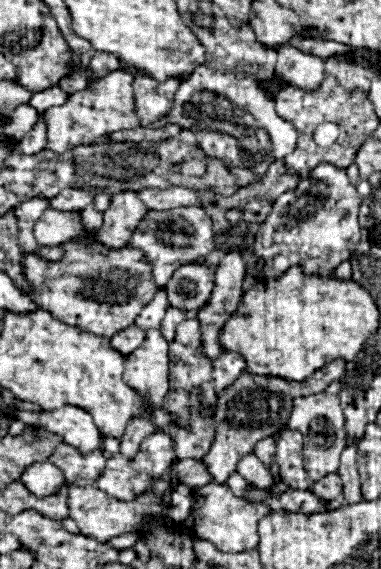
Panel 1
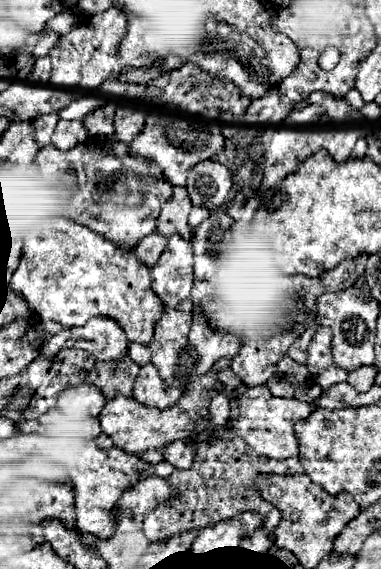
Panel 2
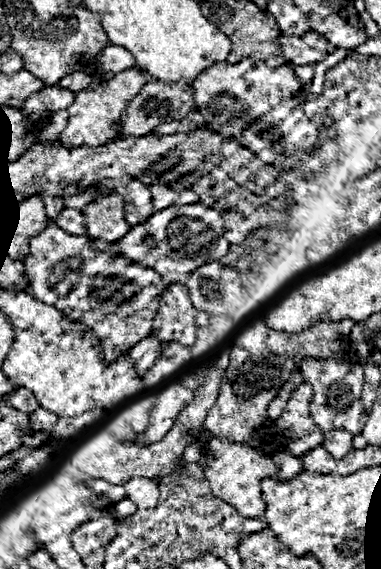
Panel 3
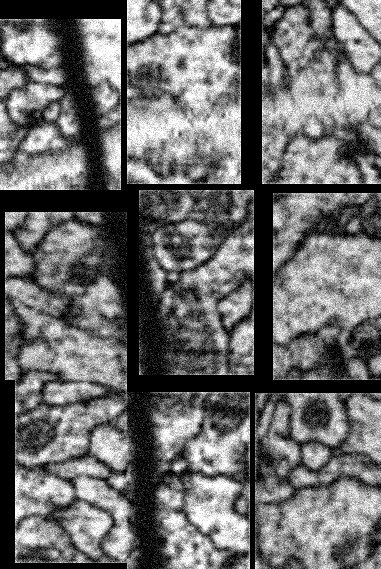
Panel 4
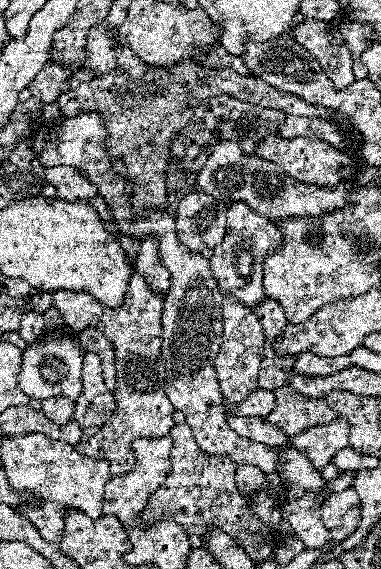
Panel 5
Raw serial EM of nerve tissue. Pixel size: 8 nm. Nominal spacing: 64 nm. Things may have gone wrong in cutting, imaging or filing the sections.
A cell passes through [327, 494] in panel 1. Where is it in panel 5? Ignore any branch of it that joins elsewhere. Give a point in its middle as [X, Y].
[59, 410]

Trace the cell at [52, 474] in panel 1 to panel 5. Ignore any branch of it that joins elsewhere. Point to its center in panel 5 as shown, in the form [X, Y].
[320, 443]

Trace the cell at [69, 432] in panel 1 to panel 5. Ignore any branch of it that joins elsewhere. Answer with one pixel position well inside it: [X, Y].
[309, 364]

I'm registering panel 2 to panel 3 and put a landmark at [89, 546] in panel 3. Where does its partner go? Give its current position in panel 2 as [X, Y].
[127, 514]

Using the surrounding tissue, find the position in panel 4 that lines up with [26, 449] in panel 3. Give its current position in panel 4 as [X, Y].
[54, 404]

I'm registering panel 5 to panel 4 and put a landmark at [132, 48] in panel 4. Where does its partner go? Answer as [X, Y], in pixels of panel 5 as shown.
[218, 23]

